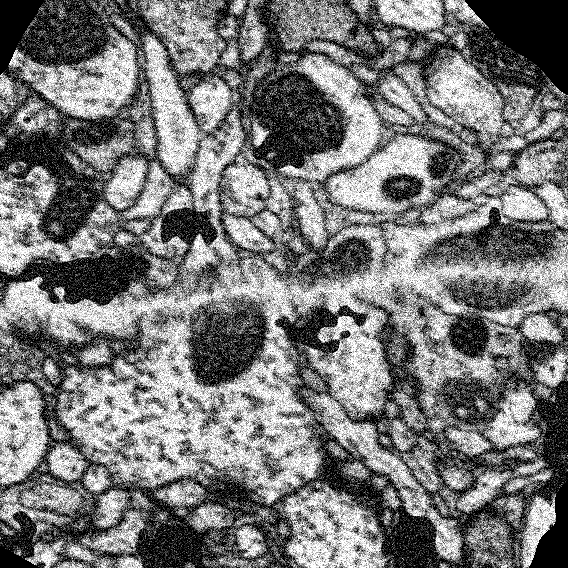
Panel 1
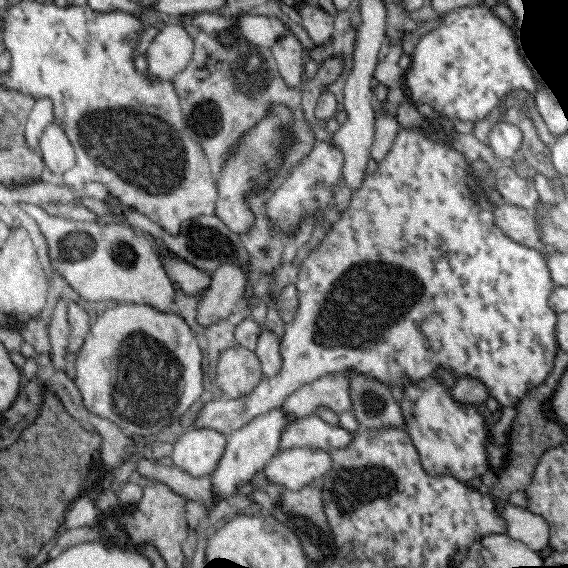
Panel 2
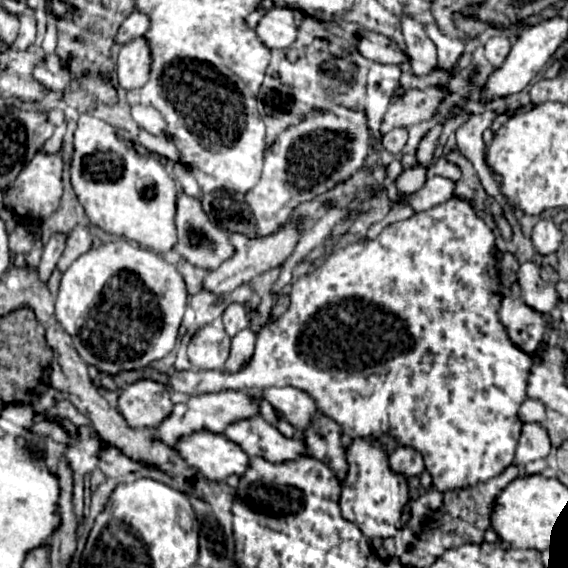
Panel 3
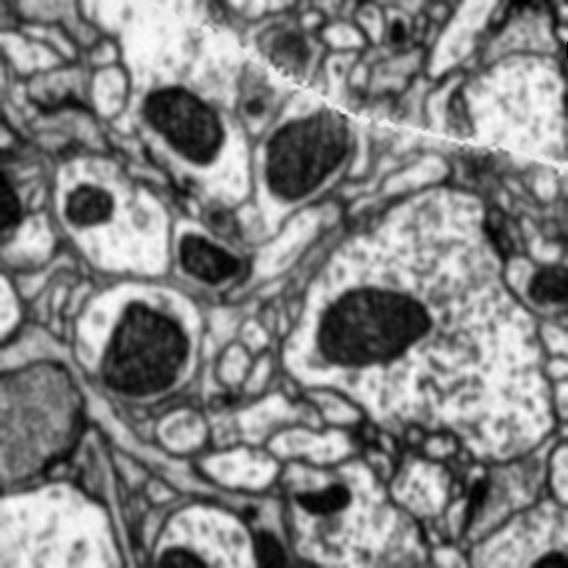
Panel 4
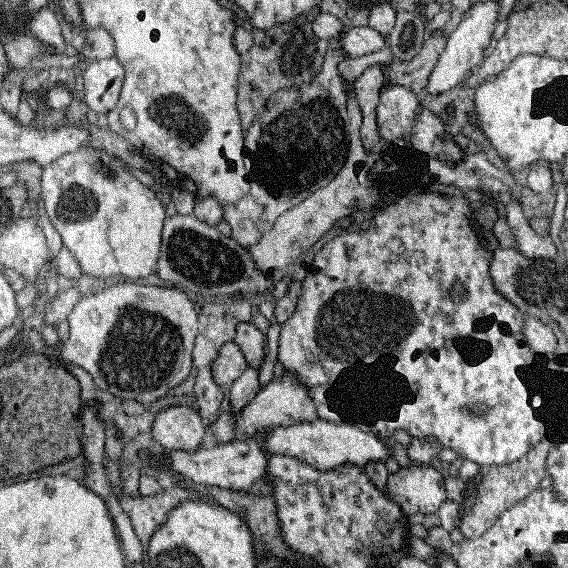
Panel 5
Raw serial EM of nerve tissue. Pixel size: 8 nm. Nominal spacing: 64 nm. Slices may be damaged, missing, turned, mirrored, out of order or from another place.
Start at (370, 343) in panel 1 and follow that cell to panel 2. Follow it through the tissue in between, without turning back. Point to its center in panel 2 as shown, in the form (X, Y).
(307, 191)

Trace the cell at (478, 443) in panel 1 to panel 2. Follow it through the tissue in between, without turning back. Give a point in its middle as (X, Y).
(289, 51)

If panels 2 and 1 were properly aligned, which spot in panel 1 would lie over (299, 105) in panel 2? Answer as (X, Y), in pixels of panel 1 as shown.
(417, 416)

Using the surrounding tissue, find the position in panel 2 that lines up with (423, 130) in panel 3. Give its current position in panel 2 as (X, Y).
(349, 87)

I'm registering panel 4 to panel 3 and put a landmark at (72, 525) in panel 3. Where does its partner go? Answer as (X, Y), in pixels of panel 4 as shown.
(126, 562)

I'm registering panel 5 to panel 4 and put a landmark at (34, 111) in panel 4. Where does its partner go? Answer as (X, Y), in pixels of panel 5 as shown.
(26, 108)

